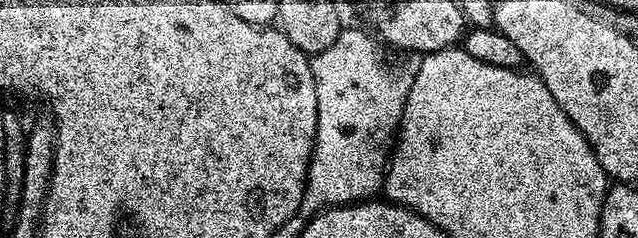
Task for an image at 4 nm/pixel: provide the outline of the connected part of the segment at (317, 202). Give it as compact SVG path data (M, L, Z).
M345 28L337 36L337 40L333 40L333 44L325 48L325 52L311 58L313 80L317 84L319 115L315 150L311 154L305 192L299 205L300 215L314 216L322 210L330 210L333 206L350 206L352 202L371 200L383 189L393 139L399 133L399 121L403 115L405 100L409 96L409 88L413 88L416 63L387 63L388 51L374 37L372 38L363 30Z

